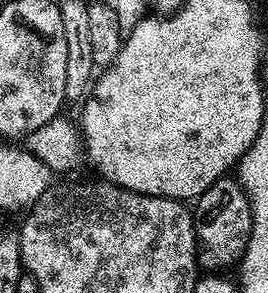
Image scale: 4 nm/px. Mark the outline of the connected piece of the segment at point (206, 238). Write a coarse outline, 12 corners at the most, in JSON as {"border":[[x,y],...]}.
{"border":[[234,176],[193,205],[195,259],[219,275],[242,262],[251,204]]}

